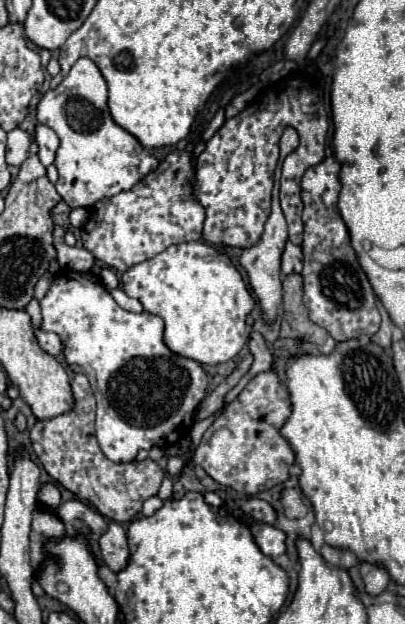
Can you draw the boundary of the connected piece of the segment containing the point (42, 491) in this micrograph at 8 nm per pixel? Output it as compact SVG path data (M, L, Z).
M47 482L47 484L43 484L43 486L39 488L39 500L41 500L43 504L51 506L51 508L57 508L57 506L61 504L61 492L59 492L59 488L57 488L55 484Z

